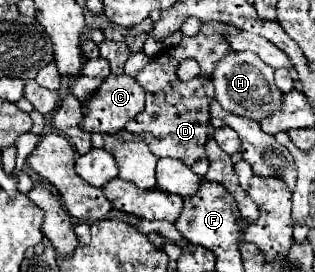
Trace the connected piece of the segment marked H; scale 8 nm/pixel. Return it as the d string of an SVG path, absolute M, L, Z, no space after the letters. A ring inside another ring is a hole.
M231 52L225 56L213 70L213 86L217 94L217 102L227 108L227 112L237 112L237 116L249 120L265 120L273 110L281 108L283 92L275 86L273 68L267 66L259 56L253 52Z

